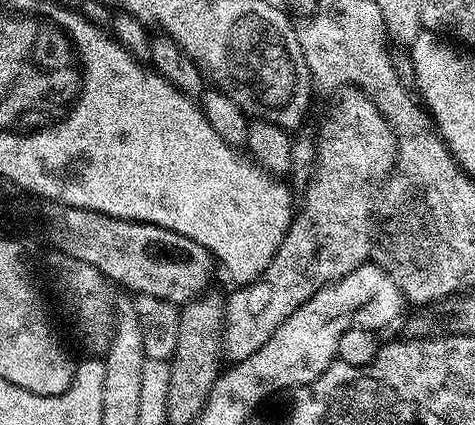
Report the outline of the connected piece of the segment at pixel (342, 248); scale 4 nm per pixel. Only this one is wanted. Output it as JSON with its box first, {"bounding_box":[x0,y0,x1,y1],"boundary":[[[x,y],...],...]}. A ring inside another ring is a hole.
{"bounding_box":[222,91,396,361],"boundary":[[[345,91],[348,92],[341,97],[340,103],[332,107],[332,124],[328,131],[321,133],[316,143],[317,167],[311,168],[308,188],[302,193],[304,204],[301,207],[299,204],[282,245],[278,245],[278,253],[274,253],[270,265],[256,282],[237,286],[236,292],[227,296],[222,347],[229,360],[239,361],[250,357],[250,353],[258,353],[258,349],[262,349],[262,345],[274,337],[274,329],[278,329],[278,325],[282,325],[282,321],[286,321],[294,309],[306,305],[314,293],[337,283],[346,277],[346,273],[369,262],[374,247],[374,197],[381,194],[396,165],[396,138],[380,110],[363,91]]]}

